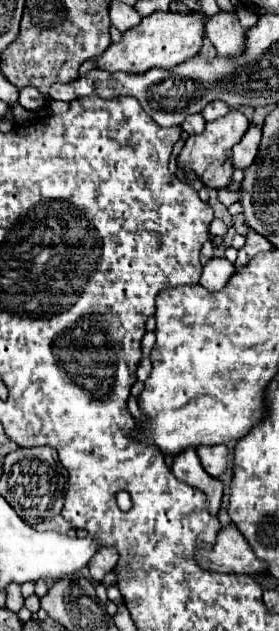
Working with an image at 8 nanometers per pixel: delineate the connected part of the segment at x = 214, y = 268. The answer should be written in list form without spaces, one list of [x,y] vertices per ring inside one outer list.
[[[210,258],[210,262],[204,264],[200,284],[210,292],[218,292],[234,272],[234,264],[230,264],[226,258]]]

